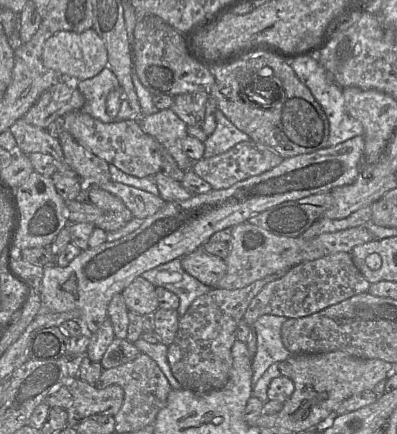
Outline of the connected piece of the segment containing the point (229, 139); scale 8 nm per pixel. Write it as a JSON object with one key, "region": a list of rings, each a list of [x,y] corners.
{"region":[[[219,109],[215,112],[216,128],[204,142],[203,158],[211,158],[222,154],[240,142],[251,140],[239,130]]]}

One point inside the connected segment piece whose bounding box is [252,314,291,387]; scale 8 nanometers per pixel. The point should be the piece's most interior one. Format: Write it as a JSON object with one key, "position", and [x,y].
{"position":[270,349]}

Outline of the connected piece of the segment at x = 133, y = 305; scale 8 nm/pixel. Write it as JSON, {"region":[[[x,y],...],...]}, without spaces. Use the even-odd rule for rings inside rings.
{"region":[[[142,275],[128,285],[122,295],[128,310],[143,316],[152,316],[159,308],[156,287]]]}

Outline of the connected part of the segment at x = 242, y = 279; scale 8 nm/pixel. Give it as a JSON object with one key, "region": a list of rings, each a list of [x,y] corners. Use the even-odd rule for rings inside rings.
{"region":[[[244,222],[232,228],[227,266],[224,277],[215,288],[235,290],[244,288],[266,276],[286,272],[292,266],[312,261],[337,252],[351,252],[355,246],[372,241],[374,236],[365,226],[323,233],[311,239],[275,235],[264,228]]]}

